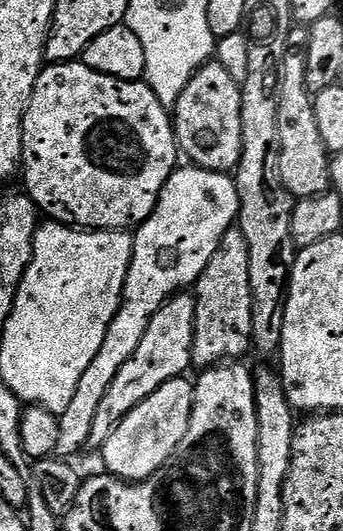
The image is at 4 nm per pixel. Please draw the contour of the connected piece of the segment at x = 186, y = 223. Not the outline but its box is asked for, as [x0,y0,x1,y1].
[54,163,239,459]

